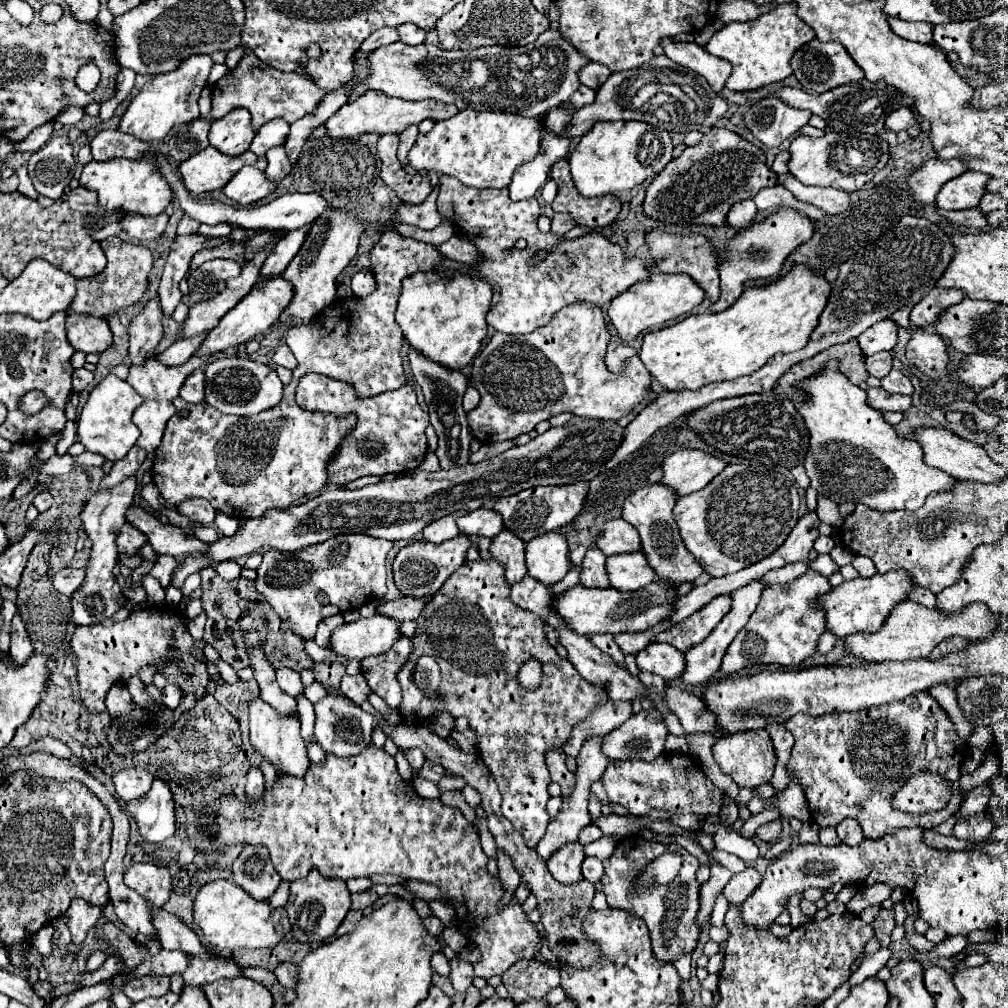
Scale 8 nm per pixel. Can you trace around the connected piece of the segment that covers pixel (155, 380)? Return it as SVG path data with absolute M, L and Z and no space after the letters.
M154 356L146 358L146 362L142 366L130 366L130 374L126 378L126 382L144 398L144 404L134 412L134 424L140 428L142 436L138 438L138 446L148 450L148 454L152 454L160 440L162 440L162 434L164 434L164 428L166 428L166 422L176 414L176 408L172 404L172 400L178 396L178 390L182 388L184 380L196 370L200 368L202 364L208 364L212 360L212 356L190 356L186 364L180 364L180 366L166 366L162 364L160 360L156 360Z

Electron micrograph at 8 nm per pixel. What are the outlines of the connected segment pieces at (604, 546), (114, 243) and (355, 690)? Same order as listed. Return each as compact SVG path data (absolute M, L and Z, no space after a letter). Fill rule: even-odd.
M608 520L596 538L596 546L606 556L636 552L640 550L640 536L636 536L636 528L632 528L626 520Z
M116 236L102 240L100 248L108 256L108 264L106 264L104 272L100 272L100 276L76 280L78 292L76 292L76 298L74 298L70 310L78 312L78 314L86 312L86 314L92 314L98 318L106 318L110 312L116 312L124 306L130 306L142 298L142 294L148 288L148 274L152 270L154 258L152 258L152 252L148 248L126 244ZM96 290L100 290L100 296Z
M356 674L356 676L344 676L342 682L340 682L340 694L344 694L346 698L350 698L354 704L362 704L368 700L370 696L370 688L364 680L362 674Z

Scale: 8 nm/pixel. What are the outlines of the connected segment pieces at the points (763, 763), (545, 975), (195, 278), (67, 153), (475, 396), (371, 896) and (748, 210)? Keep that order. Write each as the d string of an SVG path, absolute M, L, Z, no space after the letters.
M752 730L752 732L738 732L732 736L722 736L714 744L712 752L714 752L714 758L716 758L718 766L722 768L722 772L732 776L738 786L746 786L746 788L754 790L754 788L760 788L762 784L770 782L770 778L774 774L776 754L774 754L774 746L772 746L772 740L766 730Z
M520 960L520 964L508 968L502 974L502 984L510 992L514 1004L542 998L548 990L560 984L560 972L544 966L538 960Z
M208 260L202 266L198 266L190 278L190 302L200 302L206 298L212 298L224 290L224 284L228 278L234 278L240 274L240 266L232 260Z
M50 138L28 160L28 176L38 194L60 200L64 188L74 176L74 154L68 138Z
M470 381L462 401L463 409L465 410L465 412L467 413L473 410L478 405L479 400L480 400L480 394L474 388L472 382Z
M372 890L358 892L358 894L352 894L352 908L354 910L364 910L364 908L372 906L376 900L378 900L378 894L372 892Z
M742 200L742 202L736 202L730 212L728 212L728 224L732 228L742 228L746 224L750 224L756 216L758 208L754 204L754 200Z

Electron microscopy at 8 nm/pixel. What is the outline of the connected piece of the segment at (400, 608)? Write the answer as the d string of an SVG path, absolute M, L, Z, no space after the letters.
M402 596L398 600L376 606L376 614L388 616L388 618L398 620L398 622L416 620L416 616L420 616L420 612L424 608L424 602L428 602L428 600L410 600L408 596Z

